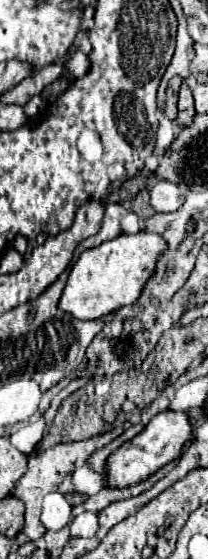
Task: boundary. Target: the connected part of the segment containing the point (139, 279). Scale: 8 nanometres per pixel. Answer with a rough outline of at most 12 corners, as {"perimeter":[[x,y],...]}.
{"perimeter":[[140,230],[82,252],[58,306],[98,320],[134,304],[168,244]]}

